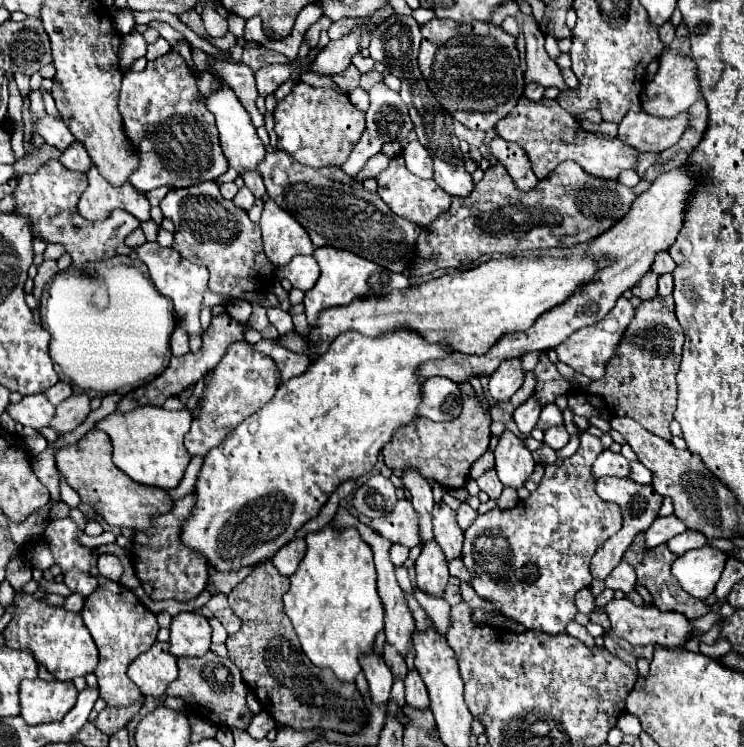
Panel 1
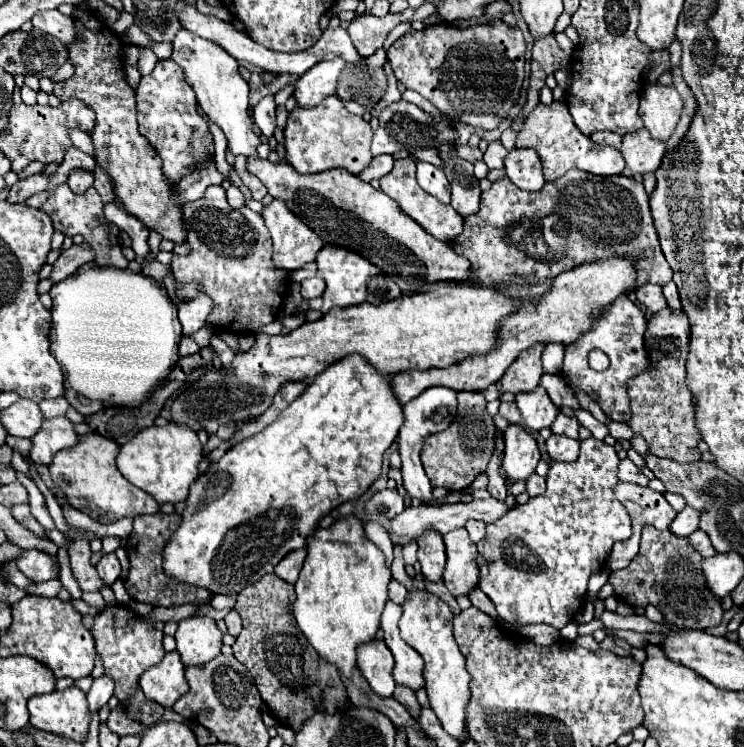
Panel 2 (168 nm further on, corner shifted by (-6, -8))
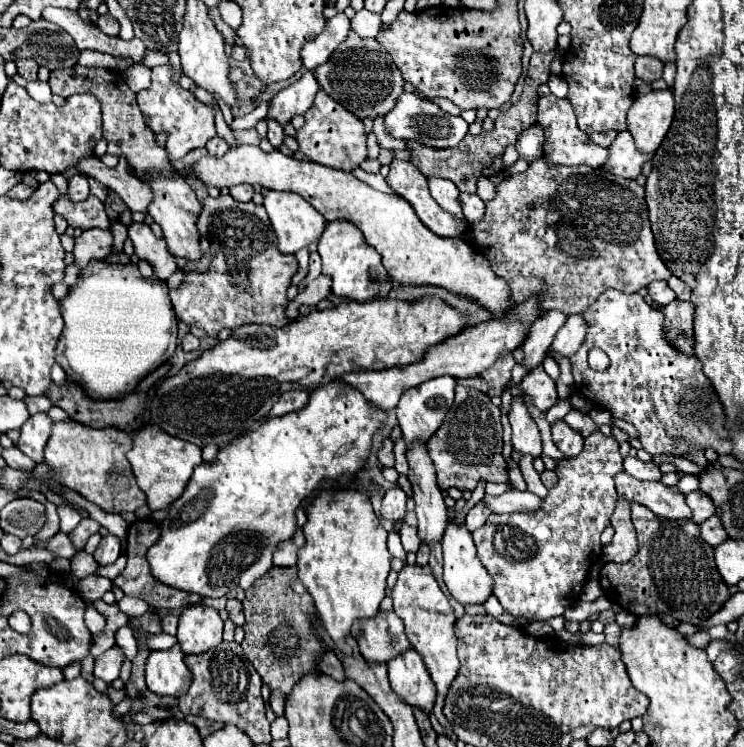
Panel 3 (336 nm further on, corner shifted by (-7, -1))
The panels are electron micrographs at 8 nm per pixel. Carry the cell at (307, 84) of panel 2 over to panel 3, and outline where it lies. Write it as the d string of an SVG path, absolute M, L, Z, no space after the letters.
M307 71L297 83L279 91L269 101L267 117L277 121L281 127L285 127L295 115L303 115L311 107L311 101L315 99L317 91L319 91L319 83L315 81L315 75Z

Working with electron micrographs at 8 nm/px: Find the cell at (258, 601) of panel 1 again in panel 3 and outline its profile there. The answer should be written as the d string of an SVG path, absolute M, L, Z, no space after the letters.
M273 567L245 591L245 639L241 647L271 689L281 689L287 695L303 675L319 673L315 661L321 659L325 647L313 635L313 611L315 605L297 577L297 567Z

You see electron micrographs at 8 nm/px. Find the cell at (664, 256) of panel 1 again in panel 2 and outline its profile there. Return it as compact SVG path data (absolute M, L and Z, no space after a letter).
M568 170L562 178L554 180L554 182L546 182L542 190L538 192L524 192L520 190L516 184L510 182L508 176L492 182L492 188L482 192L484 194L484 200L480 202L480 212L472 214L472 216L466 216L464 218L464 230L462 230L462 236L460 240L454 240L452 246L458 246L458 254L466 256L472 264L474 270L480 270L482 276L484 274L490 274L490 282L494 284L504 284L508 282L508 276L510 274L526 274L528 280L532 284L536 282L542 282L550 276L558 276L560 272L566 272L570 268L574 268L574 264L582 264L582 260L596 260L598 256L606 256L606 252L642 252L642 264L638 264L638 286L642 284L648 284L648 282L654 282L654 284L668 284L672 280L672 268L668 266L664 254L660 252L660 242L658 242L658 234L656 234L656 228L654 228L654 220L652 220L652 214L650 214L650 204L648 204L648 194L644 190L644 186L640 182L636 182L634 178L626 178L626 176L594 176L594 174L588 174L588 172L582 172L582 170Z

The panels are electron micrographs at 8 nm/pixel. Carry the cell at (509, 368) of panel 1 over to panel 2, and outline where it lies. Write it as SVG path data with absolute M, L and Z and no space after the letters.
M542 346L528 348L518 356L518 360L514 360L514 364L506 370L506 374L500 380L504 392L512 392L512 394L530 392L538 386L542 376L542 364L540 364L542 350L544 350Z

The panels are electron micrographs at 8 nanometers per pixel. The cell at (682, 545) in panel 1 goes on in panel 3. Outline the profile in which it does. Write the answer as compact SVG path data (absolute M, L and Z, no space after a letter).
M711 515L707 521L701 523L701 537L703 537L711 547L717 547L719 543L723 543L723 541L727 539L727 531L725 531L719 515Z

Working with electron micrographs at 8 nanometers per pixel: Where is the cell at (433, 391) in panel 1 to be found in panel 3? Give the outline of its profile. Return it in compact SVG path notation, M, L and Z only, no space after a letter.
M443 375L443 377L435 377L431 381L425 381L423 385L417 385L415 389L407 389L401 395L401 401L397 405L397 419L399 419L401 431L403 431L405 443L413 443L415 439L427 441L435 433L435 429L439 429L439 425L443 423L445 413L453 405L455 385L457 385L455 379Z

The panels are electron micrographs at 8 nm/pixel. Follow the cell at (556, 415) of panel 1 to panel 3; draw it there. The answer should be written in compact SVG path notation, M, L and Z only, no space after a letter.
M575 409L565 415L565 421L567 421L575 431L579 431L583 437L589 437L593 431L599 429L589 415L585 415L585 413L581 413L581 411L575 411Z

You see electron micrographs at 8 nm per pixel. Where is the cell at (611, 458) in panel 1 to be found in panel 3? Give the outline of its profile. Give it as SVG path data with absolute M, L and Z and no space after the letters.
M631 455L625 459L625 471L639 481L661 481L661 477L663 477L657 463L653 463L653 461L645 463L639 457L631 457Z

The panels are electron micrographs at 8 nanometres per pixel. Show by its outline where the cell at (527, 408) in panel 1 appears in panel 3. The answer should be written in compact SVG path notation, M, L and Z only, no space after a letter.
M535 367L527 373L527 377L521 381L521 389L533 399L535 407L539 411L547 411L555 405L557 401L557 391L555 391L555 381L543 371L543 367Z

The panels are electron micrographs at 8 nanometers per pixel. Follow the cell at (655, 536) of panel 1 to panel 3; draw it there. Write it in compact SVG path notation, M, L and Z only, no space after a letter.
M699 489L693 493L687 493L687 505L693 509L693 521L701 523L703 519L709 519L715 513L715 505L711 501L711 497L707 497L705 493L701 493Z

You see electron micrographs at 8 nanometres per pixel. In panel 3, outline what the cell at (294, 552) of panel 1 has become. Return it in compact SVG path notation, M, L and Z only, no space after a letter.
M295 531L295 535L287 541L283 541L275 553L273 553L273 565L275 567L293 567L297 563L297 551L299 547L303 545L305 537L303 537L303 531Z

